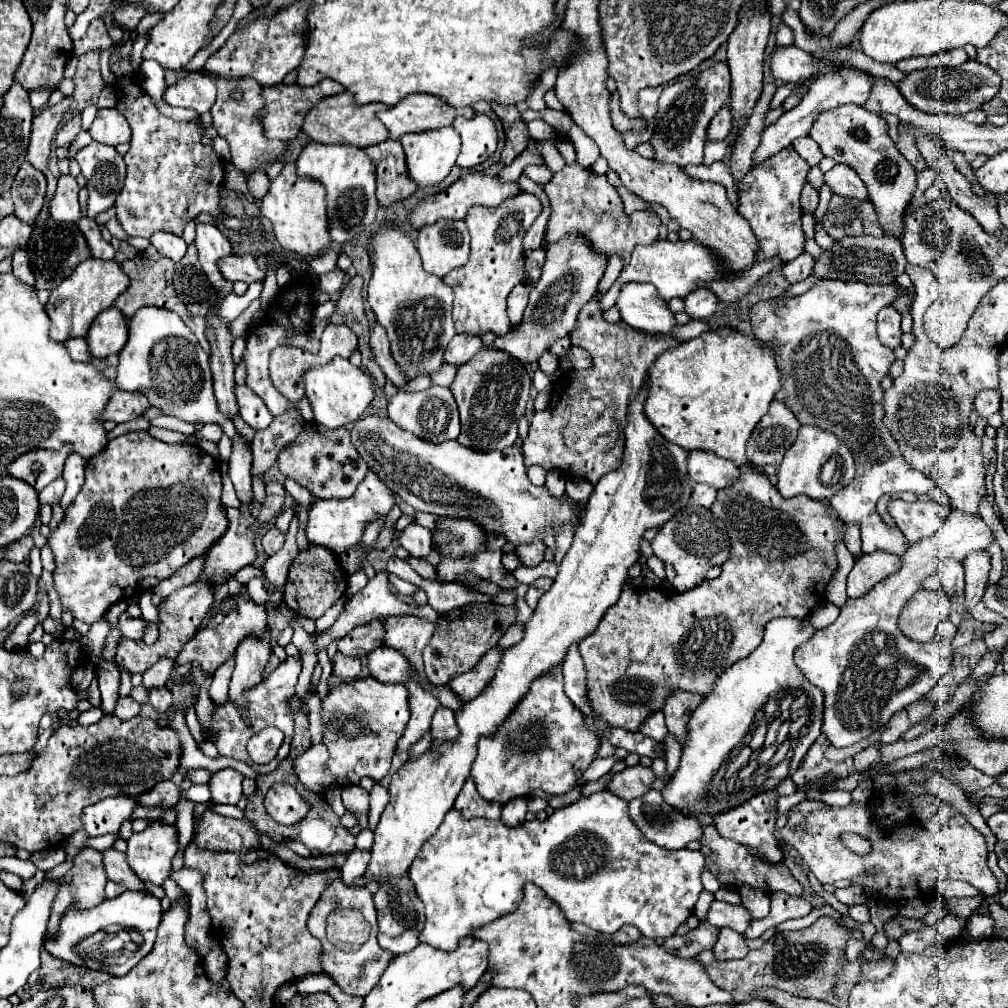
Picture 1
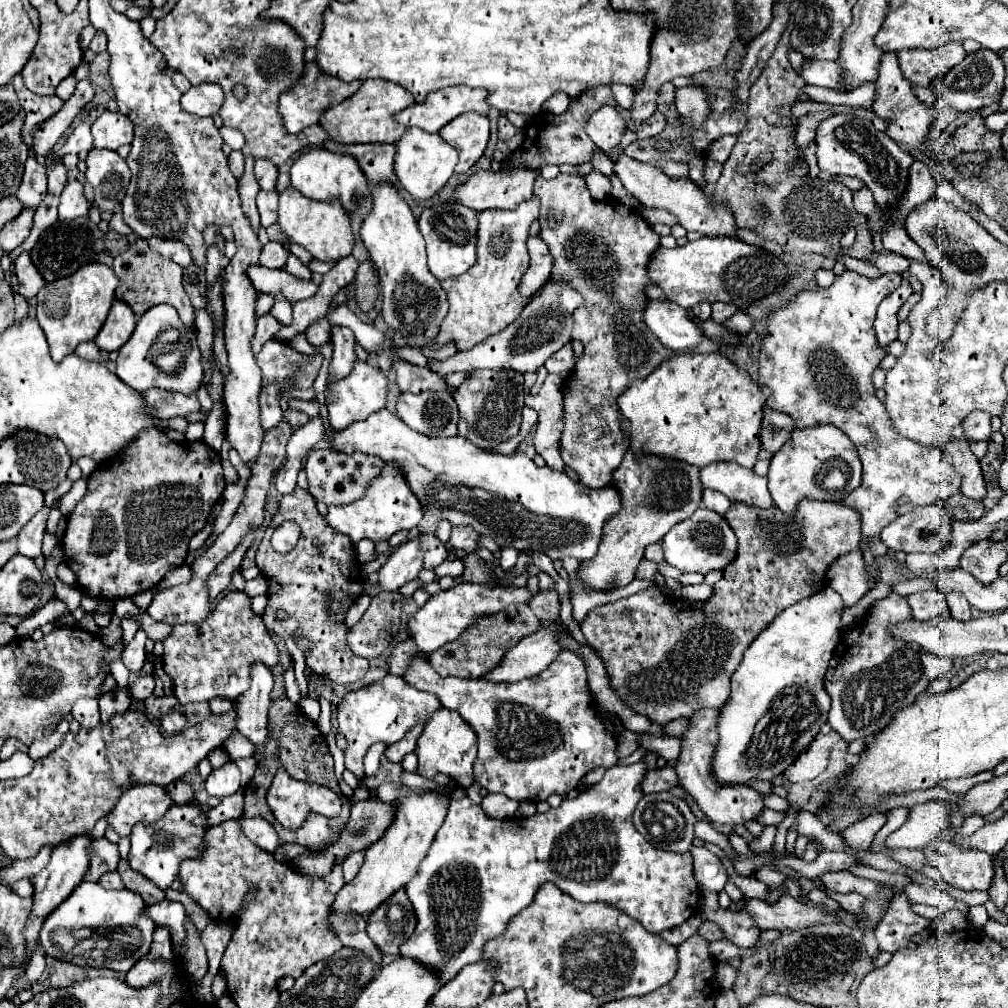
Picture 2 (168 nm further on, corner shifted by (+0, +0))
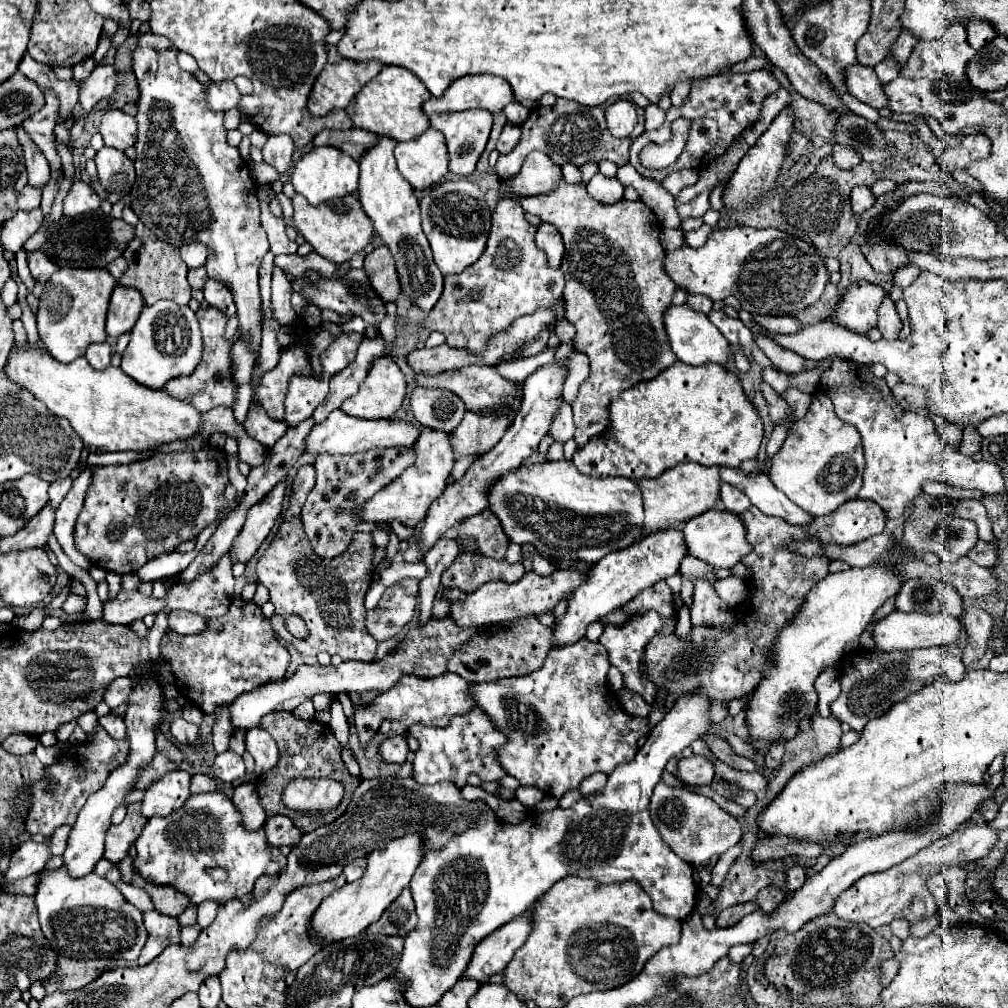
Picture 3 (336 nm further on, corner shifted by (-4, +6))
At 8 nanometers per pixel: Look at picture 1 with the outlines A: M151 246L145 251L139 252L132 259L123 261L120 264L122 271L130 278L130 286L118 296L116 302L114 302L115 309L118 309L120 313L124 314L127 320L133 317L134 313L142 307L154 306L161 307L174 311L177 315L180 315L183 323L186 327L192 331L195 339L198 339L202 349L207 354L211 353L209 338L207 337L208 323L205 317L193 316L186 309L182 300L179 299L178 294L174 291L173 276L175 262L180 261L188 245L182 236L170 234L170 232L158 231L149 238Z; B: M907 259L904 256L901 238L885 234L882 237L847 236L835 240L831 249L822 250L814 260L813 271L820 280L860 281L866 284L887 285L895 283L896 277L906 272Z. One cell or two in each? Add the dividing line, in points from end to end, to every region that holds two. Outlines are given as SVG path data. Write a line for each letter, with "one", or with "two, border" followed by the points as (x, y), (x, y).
A: two, border (151, 246), (163, 254), (174, 262)
B: one

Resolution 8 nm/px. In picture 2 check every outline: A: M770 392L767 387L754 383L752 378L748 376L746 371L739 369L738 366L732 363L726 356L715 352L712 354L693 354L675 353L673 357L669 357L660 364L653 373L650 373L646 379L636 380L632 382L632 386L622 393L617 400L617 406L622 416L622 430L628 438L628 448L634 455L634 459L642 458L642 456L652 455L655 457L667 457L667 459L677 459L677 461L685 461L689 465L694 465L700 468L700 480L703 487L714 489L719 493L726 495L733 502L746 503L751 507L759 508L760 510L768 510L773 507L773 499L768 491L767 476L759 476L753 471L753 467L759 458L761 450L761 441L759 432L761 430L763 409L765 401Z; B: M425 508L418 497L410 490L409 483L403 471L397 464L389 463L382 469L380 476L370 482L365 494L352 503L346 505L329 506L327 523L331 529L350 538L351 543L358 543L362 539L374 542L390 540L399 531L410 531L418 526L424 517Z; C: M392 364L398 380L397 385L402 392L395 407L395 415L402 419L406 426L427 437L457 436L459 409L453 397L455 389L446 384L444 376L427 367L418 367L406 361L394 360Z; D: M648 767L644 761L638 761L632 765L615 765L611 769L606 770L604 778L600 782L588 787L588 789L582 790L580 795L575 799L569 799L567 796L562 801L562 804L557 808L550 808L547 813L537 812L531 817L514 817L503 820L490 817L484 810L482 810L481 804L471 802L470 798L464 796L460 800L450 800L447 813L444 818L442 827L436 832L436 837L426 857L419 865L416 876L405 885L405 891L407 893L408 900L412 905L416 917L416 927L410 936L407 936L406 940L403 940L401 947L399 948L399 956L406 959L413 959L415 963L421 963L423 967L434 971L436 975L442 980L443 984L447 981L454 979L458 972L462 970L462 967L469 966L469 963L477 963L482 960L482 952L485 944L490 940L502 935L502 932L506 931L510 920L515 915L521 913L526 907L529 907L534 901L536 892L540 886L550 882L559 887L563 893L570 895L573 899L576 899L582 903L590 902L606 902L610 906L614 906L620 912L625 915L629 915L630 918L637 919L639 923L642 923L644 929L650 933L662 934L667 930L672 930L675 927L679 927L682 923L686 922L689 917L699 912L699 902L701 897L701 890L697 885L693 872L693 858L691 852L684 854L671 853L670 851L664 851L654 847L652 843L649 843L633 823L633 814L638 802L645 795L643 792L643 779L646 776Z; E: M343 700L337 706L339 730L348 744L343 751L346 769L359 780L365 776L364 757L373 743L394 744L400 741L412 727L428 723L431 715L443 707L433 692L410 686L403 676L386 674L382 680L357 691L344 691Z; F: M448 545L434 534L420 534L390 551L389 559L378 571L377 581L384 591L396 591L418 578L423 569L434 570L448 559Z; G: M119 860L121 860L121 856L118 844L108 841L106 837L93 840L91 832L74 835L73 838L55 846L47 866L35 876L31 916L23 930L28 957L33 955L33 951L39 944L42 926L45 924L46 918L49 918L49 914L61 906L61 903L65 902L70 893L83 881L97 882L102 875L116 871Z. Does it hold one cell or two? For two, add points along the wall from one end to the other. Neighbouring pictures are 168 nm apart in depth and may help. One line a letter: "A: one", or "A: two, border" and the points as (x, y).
A: two, border (700, 468), (712, 462), (731, 461), (752, 469)
B: one
C: two, border (402, 392), (416, 393), (423, 390), (446, 390), (452, 394)
D: one
E: one
F: two, border (421, 534), (420, 545), (422, 547), (423, 567)
G: two, border (93, 840), (90, 843), (89, 862), (83, 880)

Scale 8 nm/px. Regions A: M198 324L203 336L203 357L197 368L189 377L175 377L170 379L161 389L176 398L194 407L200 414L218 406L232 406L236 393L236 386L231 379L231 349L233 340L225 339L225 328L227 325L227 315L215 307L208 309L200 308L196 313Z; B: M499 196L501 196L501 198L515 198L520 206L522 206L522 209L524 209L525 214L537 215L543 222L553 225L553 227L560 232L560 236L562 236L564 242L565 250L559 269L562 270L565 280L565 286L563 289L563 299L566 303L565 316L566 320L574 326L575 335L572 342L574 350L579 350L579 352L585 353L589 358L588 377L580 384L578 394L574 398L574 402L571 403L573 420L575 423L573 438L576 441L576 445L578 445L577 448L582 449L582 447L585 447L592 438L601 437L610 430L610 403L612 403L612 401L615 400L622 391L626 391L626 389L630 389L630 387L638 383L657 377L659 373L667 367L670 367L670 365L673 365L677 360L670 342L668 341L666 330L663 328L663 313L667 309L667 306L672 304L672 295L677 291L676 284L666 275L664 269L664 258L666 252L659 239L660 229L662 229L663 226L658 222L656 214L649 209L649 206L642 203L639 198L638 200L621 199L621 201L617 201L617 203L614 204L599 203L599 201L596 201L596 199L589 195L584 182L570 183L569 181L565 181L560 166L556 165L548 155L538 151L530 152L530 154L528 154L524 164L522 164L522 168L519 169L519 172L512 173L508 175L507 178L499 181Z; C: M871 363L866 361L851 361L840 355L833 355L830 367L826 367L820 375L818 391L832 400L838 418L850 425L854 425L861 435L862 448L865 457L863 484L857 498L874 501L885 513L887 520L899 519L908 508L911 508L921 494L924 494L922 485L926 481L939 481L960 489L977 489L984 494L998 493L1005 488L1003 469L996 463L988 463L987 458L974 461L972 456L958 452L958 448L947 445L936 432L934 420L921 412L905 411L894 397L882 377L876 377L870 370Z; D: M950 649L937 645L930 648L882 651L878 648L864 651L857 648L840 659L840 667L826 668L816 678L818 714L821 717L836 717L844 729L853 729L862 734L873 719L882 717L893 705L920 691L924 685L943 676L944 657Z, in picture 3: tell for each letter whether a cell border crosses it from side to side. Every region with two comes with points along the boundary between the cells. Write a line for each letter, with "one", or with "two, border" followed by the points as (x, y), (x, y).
A: one
B: two, border (562, 179), (560, 178), (548, 192), (532, 196), (514, 197)
C: one
D: two, border (838, 669), (840, 691), (829, 705), (832, 715)

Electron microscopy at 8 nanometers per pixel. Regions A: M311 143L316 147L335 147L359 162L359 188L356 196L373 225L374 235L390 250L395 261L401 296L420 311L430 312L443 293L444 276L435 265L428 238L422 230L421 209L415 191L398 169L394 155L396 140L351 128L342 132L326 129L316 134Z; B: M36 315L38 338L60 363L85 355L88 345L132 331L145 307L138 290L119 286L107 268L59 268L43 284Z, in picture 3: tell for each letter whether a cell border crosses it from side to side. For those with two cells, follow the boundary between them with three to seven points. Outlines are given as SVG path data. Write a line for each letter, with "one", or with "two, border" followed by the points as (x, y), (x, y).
A: two, border (379, 136), (375, 145), (360, 158), (359, 162)
B: two, border (117, 284), (111, 292), (106, 312), (104, 329), (107, 335)

